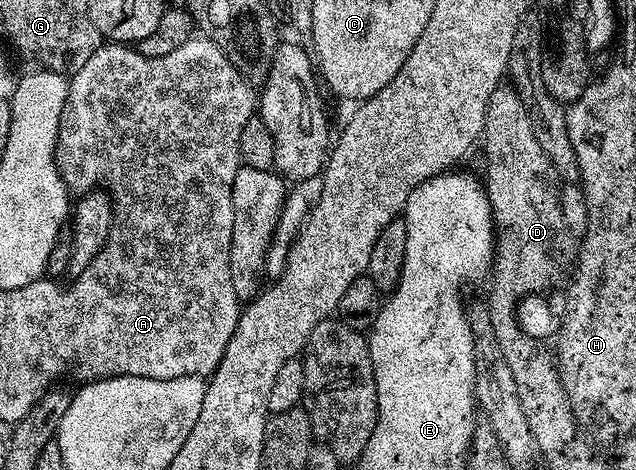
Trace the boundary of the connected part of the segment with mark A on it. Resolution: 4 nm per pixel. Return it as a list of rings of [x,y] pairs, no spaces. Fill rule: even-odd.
[[[192,38],[185,42],[185,46],[177,46],[173,54],[160,56],[146,56],[126,44],[103,42],[91,55],[89,62],[85,62],[85,66],[74,69],[67,86],[65,110],[61,110],[61,122],[57,130],[57,170],[72,193],[82,194],[102,186],[111,198],[115,217],[111,222],[109,238],[93,262],[89,262],[83,273],[70,281],[72,284],[62,284],[58,279],[51,278],[53,299],[45,300],[45,303],[53,305],[53,314],[51,320],[47,320],[47,328],[43,328],[43,333],[55,340],[55,344],[51,344],[51,352],[47,352],[47,368],[53,369],[56,378],[62,377],[70,364],[75,364],[75,372],[83,382],[105,376],[140,376],[154,380],[182,376],[207,378],[215,372],[225,354],[225,346],[229,346],[229,338],[233,336],[241,311],[241,301],[233,290],[233,278],[229,274],[229,246],[233,238],[233,178],[237,178],[237,170],[241,167],[241,130],[245,130],[245,122],[249,122],[249,118],[257,112],[257,96],[251,93],[250,87],[252,85],[232,66],[231,59],[212,40],[206,38]]]

